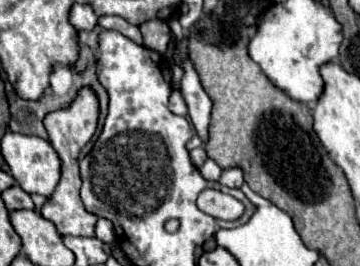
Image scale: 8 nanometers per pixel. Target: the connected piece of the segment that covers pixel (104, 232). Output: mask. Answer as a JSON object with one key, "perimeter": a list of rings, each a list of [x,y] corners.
{"perimeter":[[[99,217],[99,221],[97,221],[97,227],[95,227],[95,235],[97,235],[101,241],[105,241],[105,243],[111,243],[111,241],[115,241],[113,223],[111,223],[109,219],[103,219],[103,217]]]}

